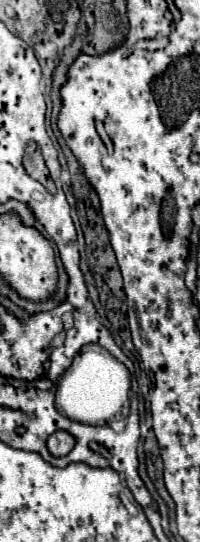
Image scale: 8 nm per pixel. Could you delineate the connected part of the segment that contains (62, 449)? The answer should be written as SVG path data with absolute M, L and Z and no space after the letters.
M56 431L54 435L48 437L48 449L56 457L68 455L74 449L74 445L76 445L76 439L68 431Z

